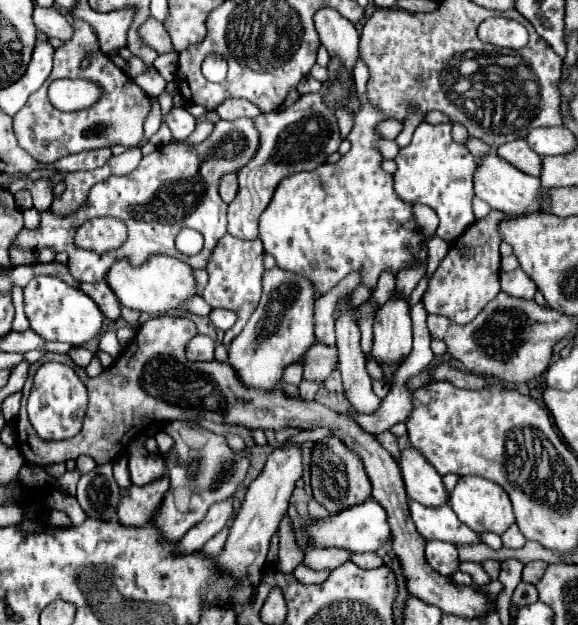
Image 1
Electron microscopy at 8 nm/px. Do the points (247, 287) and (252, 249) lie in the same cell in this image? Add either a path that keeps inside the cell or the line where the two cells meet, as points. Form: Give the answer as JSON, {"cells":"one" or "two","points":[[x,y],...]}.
{"cells":"one","points":[[246,268]]}

